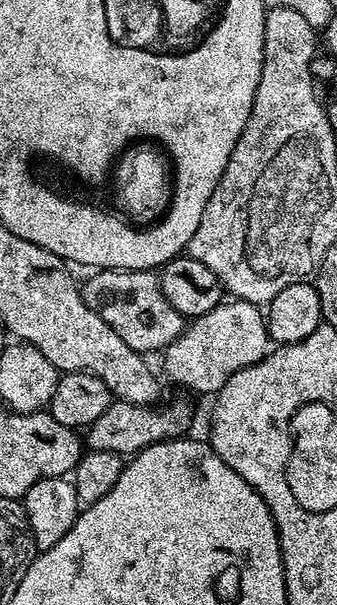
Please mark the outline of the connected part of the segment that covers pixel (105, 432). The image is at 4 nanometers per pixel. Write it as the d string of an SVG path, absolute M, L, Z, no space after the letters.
M114 400L98 420L86 430L86 446L88 450L112 452L121 456L139 454L148 446L165 442L171 438L183 438L189 433L188 425L192 422L192 410L182 403L176 402L173 406L153 404L143 406L134 402Z

